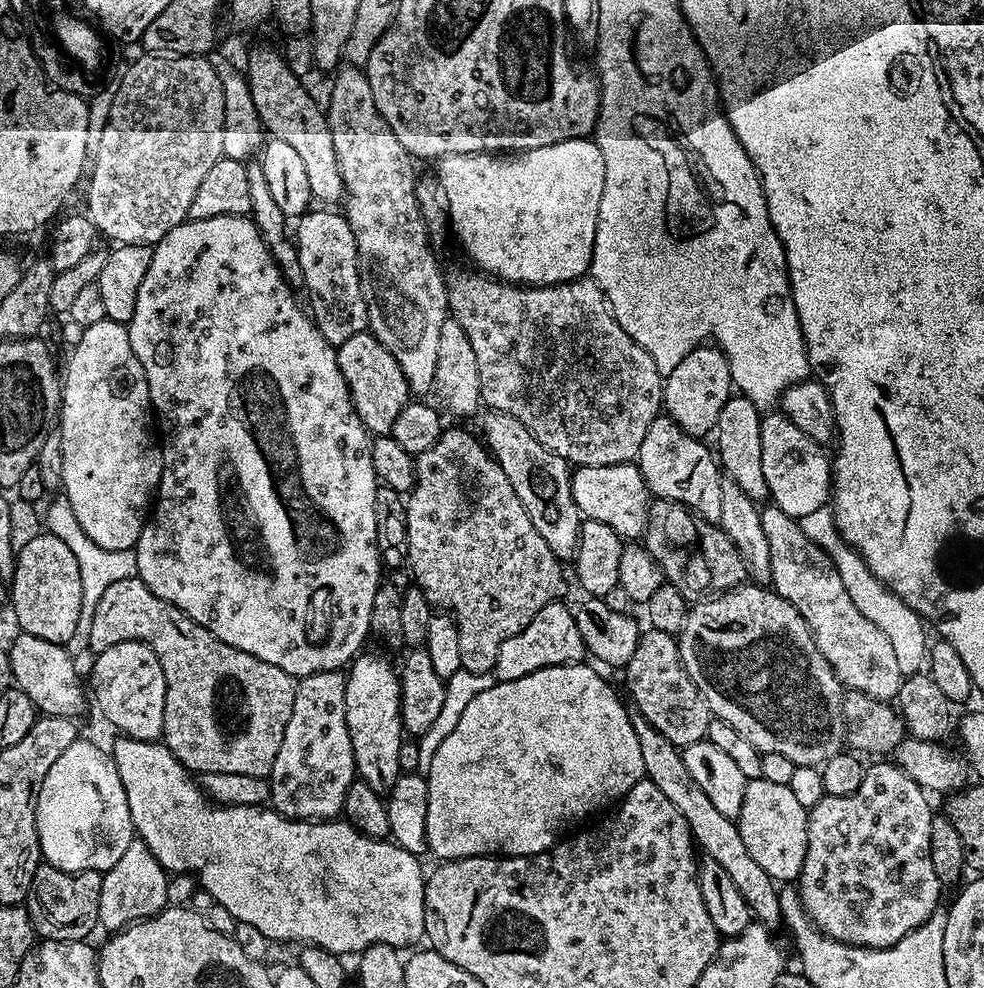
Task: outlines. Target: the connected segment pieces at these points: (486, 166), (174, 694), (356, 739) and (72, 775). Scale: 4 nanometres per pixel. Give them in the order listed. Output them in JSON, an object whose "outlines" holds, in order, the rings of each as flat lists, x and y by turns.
{"outlines":[[[581,138,554,142,550,146,527,148,525,152,475,152,474,154,450,154,441,156,435,161,435,179,444,193,444,200,448,203,448,219,451,231,456,231,464,252,473,260,477,269,491,274,509,284,519,284,530,288,541,288,551,284,569,284,589,275,594,254,594,234,598,226,598,206,602,206,602,186,606,186,606,158,602,158,602,150,596,145,595,139]],[[136,576,122,578,122,582,114,582,114,586,106,589,94,610,94,618,90,618,86,636,93,653,131,640,142,642,154,650,166,674,162,740,189,772,262,777,271,773,274,758,278,758,278,746,282,746,282,734,286,734,286,724,294,709,297,677,286,674,286,670,278,670,278,666,270,666,270,662,262,662,262,658,254,658,254,654,246,654,246,650,238,650,222,642,213,632,194,622,194,618,178,610,178,606,166,602,166,598,158,598,158,594,154,594,154,590]],[[360,656,346,672,345,722,350,730,350,746,354,750,356,776,380,796,387,797,394,790,394,782,402,774,399,768,398,752,405,742,404,723,400,717,400,678,397,669,384,656]],[[77,738,68,749,58,754,58,762,50,766,46,782,42,782,40,789,36,791,36,825,40,855,58,870,67,872,94,870,103,874,115,866,118,858,122,858,122,854,126,854,134,838,130,802,126,802,126,790,122,786,122,778,118,778,116,764,105,749,103,752,98,745,91,744,84,738]]]}

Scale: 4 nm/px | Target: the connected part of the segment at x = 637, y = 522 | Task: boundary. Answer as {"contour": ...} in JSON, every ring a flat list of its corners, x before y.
{"contour":[[635,463,614,466,581,464,572,472,572,493,581,517,606,522,606,526,625,541,639,541,648,529,650,493]]}

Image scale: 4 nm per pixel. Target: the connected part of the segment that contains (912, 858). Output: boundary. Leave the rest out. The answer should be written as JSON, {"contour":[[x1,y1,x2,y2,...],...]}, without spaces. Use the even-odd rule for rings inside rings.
{"contour":[[872,762,864,769,862,786,854,794,845,796,824,795,813,808,808,809,808,842,806,844,806,862,802,864,798,887,800,887,800,904,803,915,807,916,819,931,827,934,843,944,858,946,859,948,889,948,906,934,918,930,930,917,938,911,936,904,940,900,942,886,938,882,938,874,934,874,934,862,930,862,930,822,934,815,934,809,928,805,925,789,921,788,918,782,902,769,895,762]]}

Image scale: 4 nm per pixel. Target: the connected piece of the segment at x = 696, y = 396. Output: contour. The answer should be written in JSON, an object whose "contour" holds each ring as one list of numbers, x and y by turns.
{"contour":[[701,346,686,354,686,358,682,358,682,362,678,362,678,366,667,373,663,386,663,411,672,417,682,431,697,438,704,438,707,432,709,435,715,429,722,406,726,406,729,396,734,392,728,359,715,346]]}

